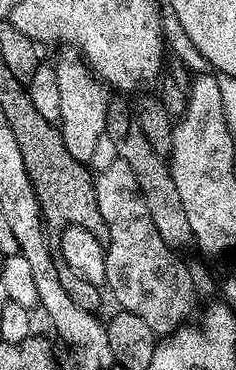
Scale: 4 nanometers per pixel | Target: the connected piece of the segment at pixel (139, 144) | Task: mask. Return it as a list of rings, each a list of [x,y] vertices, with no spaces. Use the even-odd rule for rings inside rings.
[[[122,96],[109,99],[106,108],[105,137],[116,144],[118,157],[124,159],[132,167],[136,176],[136,184],[140,184],[140,192],[144,196],[144,204],[148,204],[148,212],[152,216],[152,224],[156,224],[156,232],[160,232],[160,240],[171,246],[176,252],[182,252],[186,245],[194,242],[192,227],[188,225],[188,216],[184,212],[184,204],[180,200],[180,191],[176,188],[176,180],[172,180],[170,163],[163,155],[156,153],[152,144],[148,144],[148,136],[140,132],[140,124],[135,111],[126,107]]]

